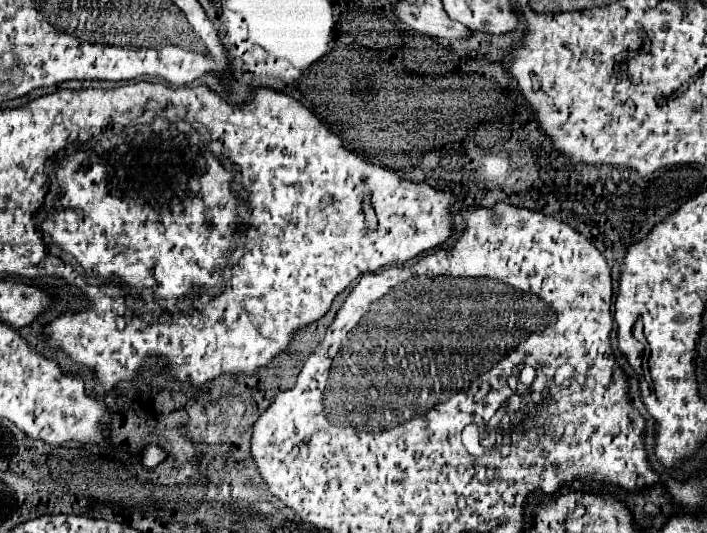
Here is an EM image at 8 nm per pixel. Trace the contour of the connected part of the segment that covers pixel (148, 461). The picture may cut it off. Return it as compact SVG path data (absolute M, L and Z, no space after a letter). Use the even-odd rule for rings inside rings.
M150 445L150 447L146 447L146 449L142 451L142 465L146 465L146 467L156 467L164 457L166 457L166 453L164 453L160 447Z

